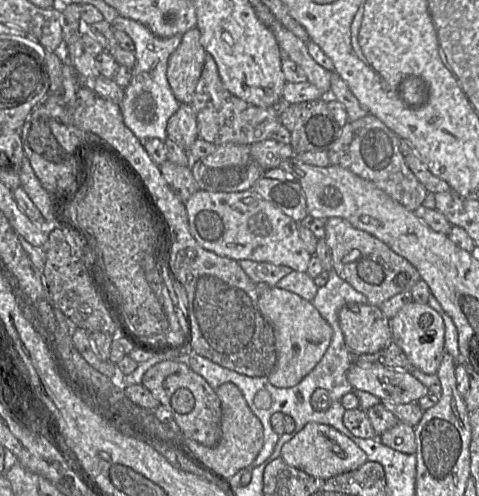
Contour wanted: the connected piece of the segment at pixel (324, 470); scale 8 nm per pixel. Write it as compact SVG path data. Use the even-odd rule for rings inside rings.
M307 423L281 449L281 458L291 467L315 478L329 479L361 467L368 461L366 453L351 439L327 424Z

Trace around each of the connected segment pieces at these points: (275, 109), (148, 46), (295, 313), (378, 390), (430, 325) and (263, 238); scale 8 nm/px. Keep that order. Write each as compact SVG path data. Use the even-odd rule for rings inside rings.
M206 53L203 70L196 85L192 102L195 111L198 137L214 145L227 143L251 145L269 138L270 134L281 125L280 109L284 105L258 107L231 94L223 85L214 58Z
M117 15L112 26L124 31L134 43L135 65L132 78L124 89L124 97L120 103L124 124L142 141L157 138L167 139L166 126L168 119L178 110L180 103L175 98L166 77L168 59L181 43L181 34L168 38L155 36L145 25Z
M276 286L258 296L258 307L273 328L277 353L276 363L267 377L278 388L296 386L325 354L332 328L310 301Z
M353 364L347 372L347 379L353 389L394 403L417 402L430 392L409 371L381 364Z
M413 301L404 305L389 319L389 324L392 341L403 350L413 366L425 374L436 374L445 353L445 326L439 313L428 304Z
M198 190L184 204L190 233L204 249L237 262L267 262L288 266L294 271L307 271L312 255L300 238L299 224L256 192Z

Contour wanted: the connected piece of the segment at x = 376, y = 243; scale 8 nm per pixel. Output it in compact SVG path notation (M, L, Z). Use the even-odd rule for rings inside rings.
M331 217L325 220L324 239L331 250L333 270L356 291L362 293L370 305L380 307L394 295L411 291L422 279L407 259L396 254L378 238L354 228L345 219Z

